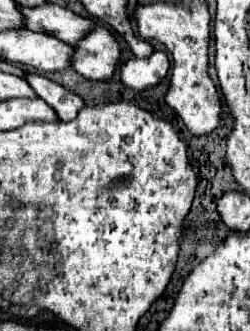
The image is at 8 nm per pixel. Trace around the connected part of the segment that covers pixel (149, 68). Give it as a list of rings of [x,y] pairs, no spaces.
[[[152,52],[148,58],[128,58],[120,64],[120,82],[134,90],[156,86],[168,74],[170,62],[164,52]]]

